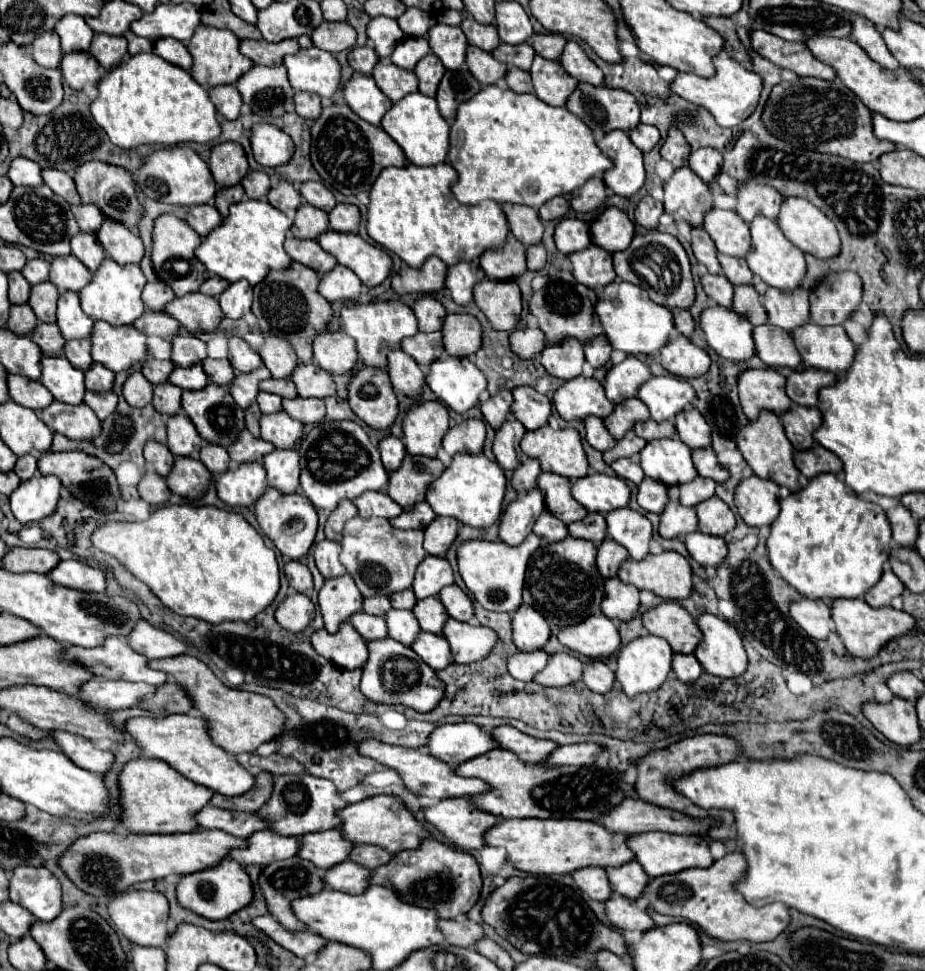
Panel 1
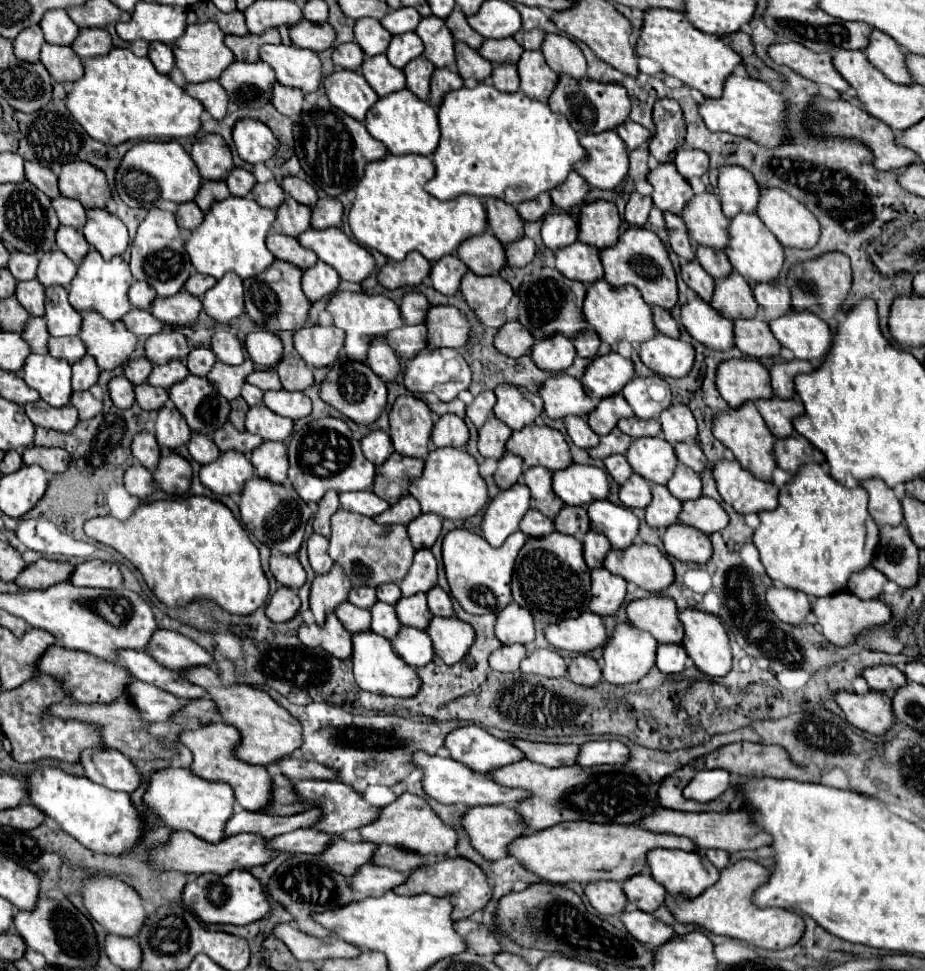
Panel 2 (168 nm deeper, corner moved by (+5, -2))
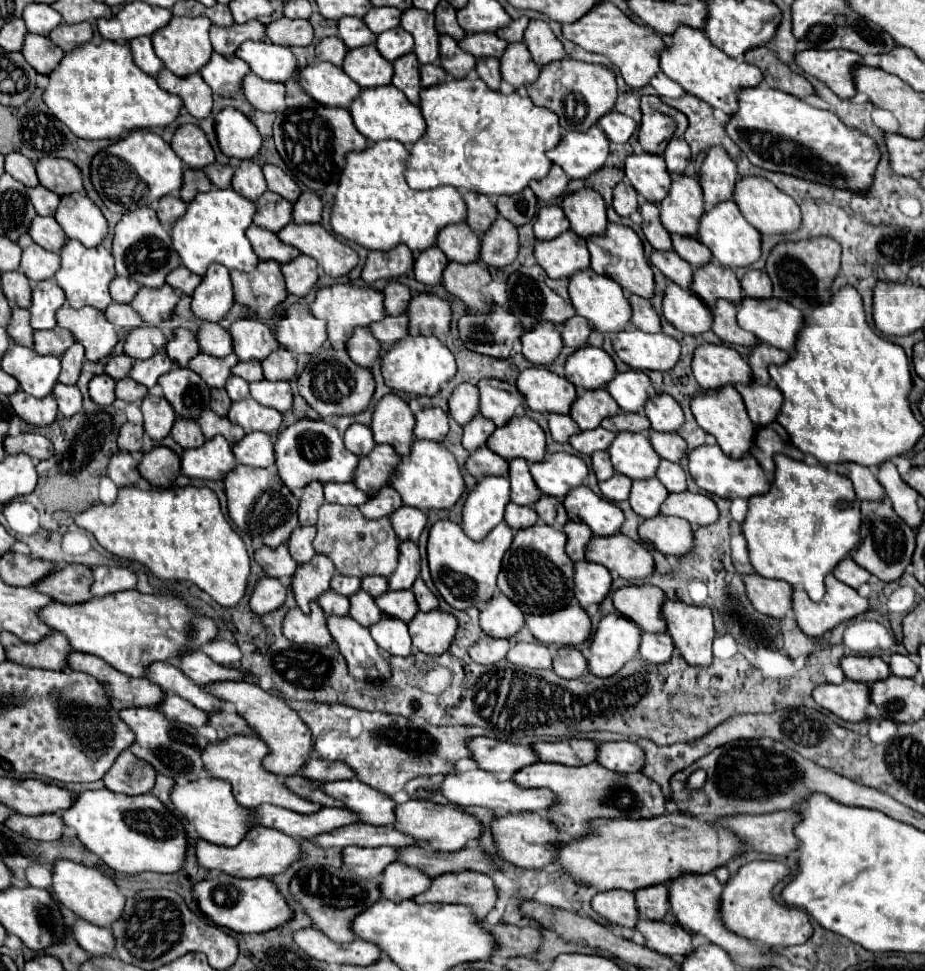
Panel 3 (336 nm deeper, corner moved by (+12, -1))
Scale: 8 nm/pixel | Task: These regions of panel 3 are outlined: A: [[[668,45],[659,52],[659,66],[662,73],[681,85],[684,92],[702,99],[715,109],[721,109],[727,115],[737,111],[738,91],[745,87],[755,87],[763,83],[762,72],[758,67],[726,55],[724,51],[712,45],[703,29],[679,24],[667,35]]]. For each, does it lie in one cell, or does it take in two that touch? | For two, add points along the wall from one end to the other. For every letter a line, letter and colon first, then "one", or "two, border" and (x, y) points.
A: one

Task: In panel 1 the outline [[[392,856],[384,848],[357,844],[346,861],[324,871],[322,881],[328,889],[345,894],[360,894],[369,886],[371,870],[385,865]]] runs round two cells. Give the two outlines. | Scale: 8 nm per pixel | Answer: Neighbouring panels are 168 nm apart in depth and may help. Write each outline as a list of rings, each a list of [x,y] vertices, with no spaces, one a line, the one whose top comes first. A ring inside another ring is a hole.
[[[357,844],[349,854],[348,860],[372,870],[383,866],[392,858],[390,851],[384,850],[378,846]]]
[[[348,859],[324,871],[322,881],[328,889],[345,894],[360,894],[369,886],[371,870]]]

